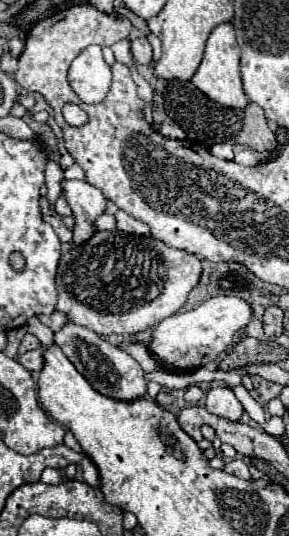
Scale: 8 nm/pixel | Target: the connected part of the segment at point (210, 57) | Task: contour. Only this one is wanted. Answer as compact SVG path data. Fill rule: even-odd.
M221 23L217 25L209 39L207 39L207 45L205 45L205 55L203 55L203 61L197 69L197 73L193 75L191 83L203 91L211 101L223 105L223 107L233 107L233 109L243 109L249 99L243 91L243 83L241 83L241 73L239 73L239 45L235 41L235 29L231 23Z

